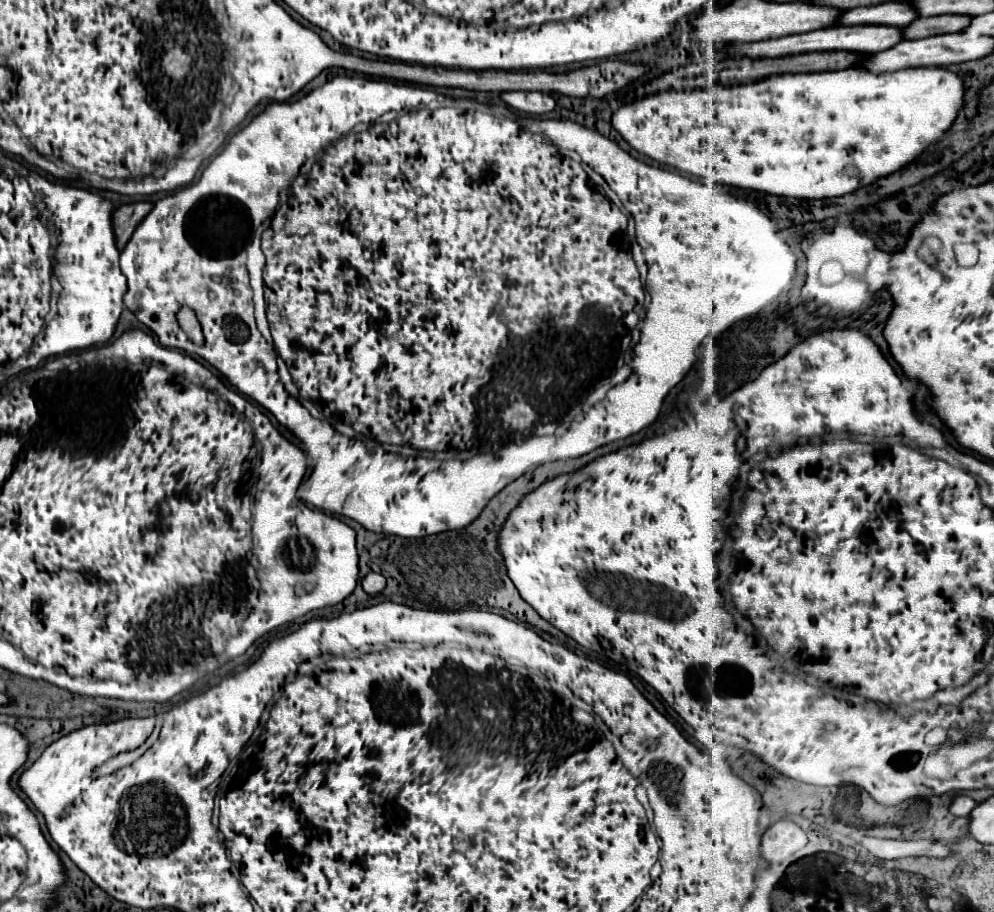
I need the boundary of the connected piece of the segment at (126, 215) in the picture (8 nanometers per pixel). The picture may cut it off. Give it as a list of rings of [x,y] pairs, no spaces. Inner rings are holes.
[[[138,201],[138,203],[128,203],[122,205],[120,209],[116,209],[114,213],[114,233],[116,233],[116,245],[122,251],[122,239],[124,245],[128,243],[128,239],[132,237],[134,229],[138,227],[138,223],[152,211],[152,203],[148,201]]]

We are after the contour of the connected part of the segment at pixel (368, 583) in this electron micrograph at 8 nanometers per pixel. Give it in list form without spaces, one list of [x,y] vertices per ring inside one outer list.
[[[368,573],[364,579],[362,579],[362,589],[368,593],[368,595],[378,595],[380,591],[384,591],[386,587],[386,579],[380,575],[380,573]]]

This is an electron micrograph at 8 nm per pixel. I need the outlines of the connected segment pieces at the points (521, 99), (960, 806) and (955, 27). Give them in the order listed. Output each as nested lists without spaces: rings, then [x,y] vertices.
[[[504,91],[500,93],[500,99],[510,107],[524,113],[532,113],[532,115],[542,115],[556,107],[552,95],[544,91],[540,93],[538,91]]]
[[[956,795],[950,803],[950,813],[956,817],[968,817],[970,811],[976,807],[976,801],[968,795]]]
[[[940,15],[940,17],[920,17],[916,23],[906,25],[904,39],[924,39],[932,35],[946,35],[946,33],[958,33],[964,27],[968,27],[970,17],[964,15]]]

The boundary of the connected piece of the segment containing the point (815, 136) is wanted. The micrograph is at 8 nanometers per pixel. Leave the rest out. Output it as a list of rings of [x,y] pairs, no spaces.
[[[850,67],[844,71],[826,71],[826,73],[816,73],[816,75],[772,75],[756,83],[748,85],[738,85],[738,87],[722,87],[716,85],[712,89],[692,89],[692,91],[662,91],[658,95],[648,95],[644,99],[638,99],[634,103],[622,105],[614,115],[612,115],[612,127],[628,141],[636,151],[648,155],[650,159],[656,159],[660,163],[672,165],[680,171],[708,177],[718,183],[742,187],[742,189],[756,189],[762,193],[770,195],[780,195],[780,197],[802,197],[802,199],[826,199],[826,197],[840,197],[846,193],[852,193],[860,187],[870,185],[878,177],[886,177],[898,169],[902,169],[906,163],[914,161],[928,145],[940,141],[944,133],[952,127],[958,109],[962,107],[962,95],[964,95],[964,83],[958,75],[952,75],[946,69],[940,67],[916,67],[916,69],[902,69],[902,71],[892,71],[892,73],[880,73],[874,75],[866,69]]]

